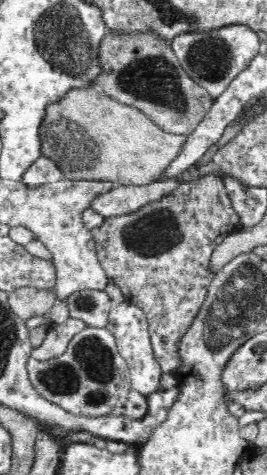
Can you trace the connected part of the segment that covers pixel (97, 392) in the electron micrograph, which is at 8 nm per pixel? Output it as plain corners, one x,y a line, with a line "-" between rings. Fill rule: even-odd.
87,327
71,339
67,348
61,357
46,362
28,359
28,377
42,397
82,417
125,415
130,419
142,419
148,413
148,398
133,390
127,363
118,352
111,331

